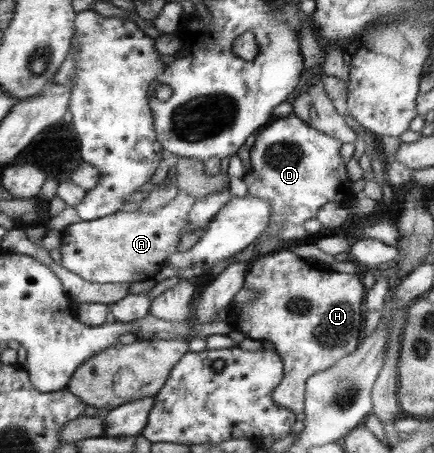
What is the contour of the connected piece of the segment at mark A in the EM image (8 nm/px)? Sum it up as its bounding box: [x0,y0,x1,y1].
[61,190,194,285]

